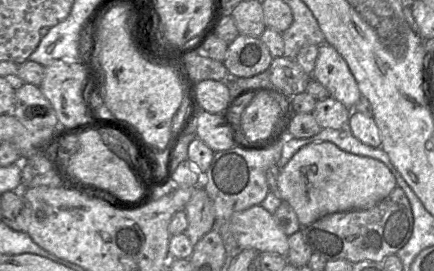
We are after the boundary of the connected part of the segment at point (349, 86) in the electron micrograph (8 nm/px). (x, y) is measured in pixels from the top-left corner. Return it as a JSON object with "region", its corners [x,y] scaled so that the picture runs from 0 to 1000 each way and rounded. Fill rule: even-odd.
{"region":[[[763,166],[735,170],[717,288],[740,306],[760,358],[813,402],[832,343],[797,225]]]}

